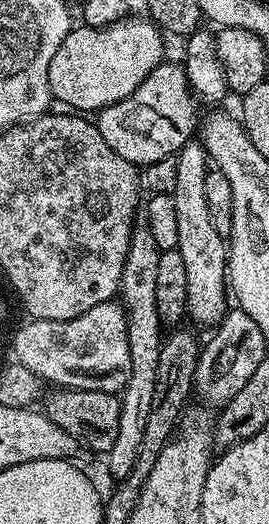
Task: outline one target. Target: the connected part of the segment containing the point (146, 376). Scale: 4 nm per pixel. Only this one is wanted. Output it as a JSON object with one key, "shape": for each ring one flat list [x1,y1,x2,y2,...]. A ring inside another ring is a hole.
{"shape":[[145,226,136,227,131,234,129,252,125,254,125,266,121,270,118,295,127,313,127,341,131,366,127,374,127,385,123,388,119,409,119,433,113,446,105,454,107,468,116,481,124,480,137,462,137,450,141,450,141,434,149,418,149,402,153,402,155,371,161,343,161,325,157,318,157,258,160,250,153,242,153,234],[123,296,123,300,122,300],[160,331,160,332,159,332]]}

